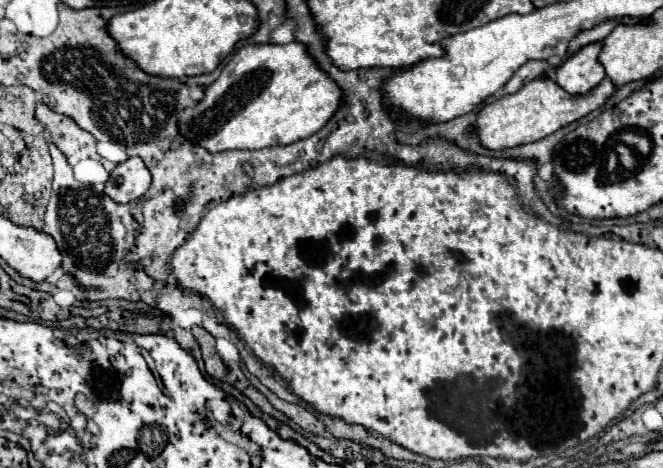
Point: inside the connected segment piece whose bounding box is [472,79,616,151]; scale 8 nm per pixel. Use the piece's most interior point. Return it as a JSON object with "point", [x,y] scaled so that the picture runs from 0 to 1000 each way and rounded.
{"point":[814,231]}

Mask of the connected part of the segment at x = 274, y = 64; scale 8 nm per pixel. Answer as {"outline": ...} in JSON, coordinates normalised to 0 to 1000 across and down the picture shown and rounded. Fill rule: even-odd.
{"outline":[[[440,88],[434,96],[368,96],[359,105],[347,135],[335,147],[332,165],[308,186],[308,207],[299,224],[268,237],[268,284],[293,310],[308,314],[314,327],[332,327],[347,318],[401,318],[416,310],[437,310],[483,280],[501,241],[510,233],[516,194],[513,186],[480,147],[471,122],[465,122],[462,96]]]}

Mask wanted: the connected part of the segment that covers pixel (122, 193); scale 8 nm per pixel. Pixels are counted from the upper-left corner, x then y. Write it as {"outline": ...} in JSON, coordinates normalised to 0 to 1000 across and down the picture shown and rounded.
{"outline":[[[196,335],[187,348],[172,357],[157,400],[157,412],[172,434],[193,434],[193,429],[211,425],[223,408],[226,391],[229,391],[229,378],[217,344],[211,335]]]}

